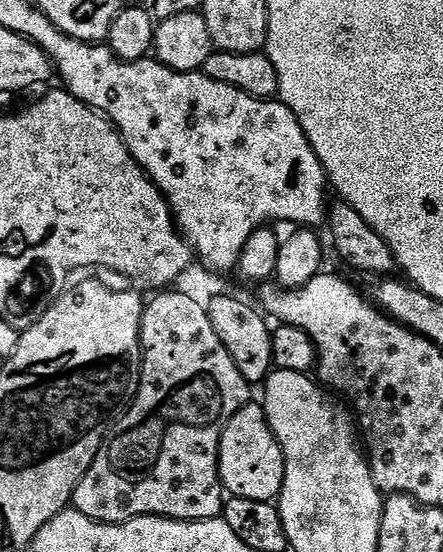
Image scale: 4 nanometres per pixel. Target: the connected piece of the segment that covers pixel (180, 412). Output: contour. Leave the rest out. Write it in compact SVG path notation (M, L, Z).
M160 292L152 296L152 299L150 297L147 299L140 325L140 353L142 355L140 359L140 387L128 409L117 417L112 429L108 432L108 437L100 446L98 456L94 456L86 476L82 476L82 480L72 494L71 505L78 512L82 512L82 516L90 516L90 520L95 522L129 522L132 518L141 518L147 514L153 514L159 518L177 518L179 522L201 522L221 517L224 512L226 491L220 479L220 437L228 421L243 406L248 405L250 383L244 379L242 372L238 372L238 364L234 364L234 360L230 360L230 352L226 352L222 340L218 340L218 332L214 332L214 324L210 324L210 316L205 303L191 298L188 294L168 293L172 292Z

